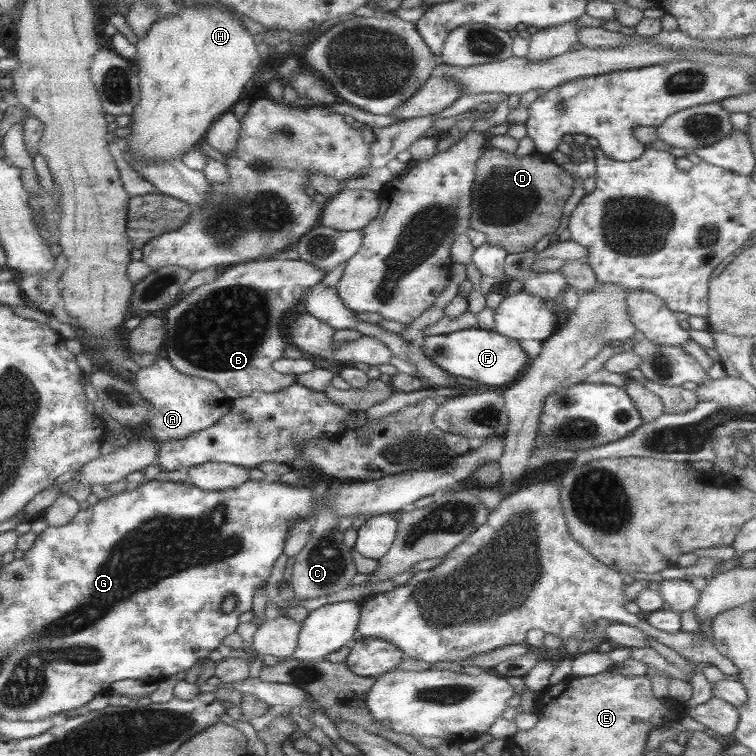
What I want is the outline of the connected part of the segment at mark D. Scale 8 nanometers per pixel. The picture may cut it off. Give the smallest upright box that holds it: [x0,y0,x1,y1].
[469,148,572,254]

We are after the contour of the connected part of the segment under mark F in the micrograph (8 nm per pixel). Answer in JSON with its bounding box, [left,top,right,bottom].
[416,328,527,387]

